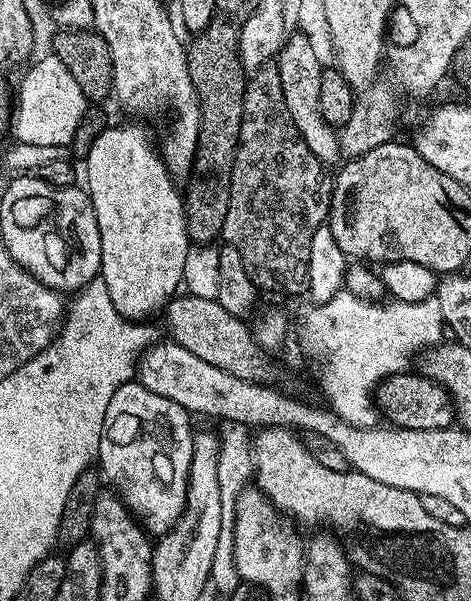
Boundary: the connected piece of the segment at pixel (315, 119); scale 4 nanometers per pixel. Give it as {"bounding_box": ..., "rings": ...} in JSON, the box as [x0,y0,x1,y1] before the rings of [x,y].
{"bounding_box":[276,32,342,167],"rings":[[[302,32],[293,33],[276,57],[276,65],[282,81],[282,94],[285,95],[286,108],[294,121],[294,126],[297,126],[298,132],[302,134],[306,146],[310,147],[310,152],[324,163],[325,167],[335,167],[333,165],[336,163],[339,165],[342,160],[339,133],[322,115],[319,87],[322,86],[321,72],[324,64],[320,62],[313,42]]]}

